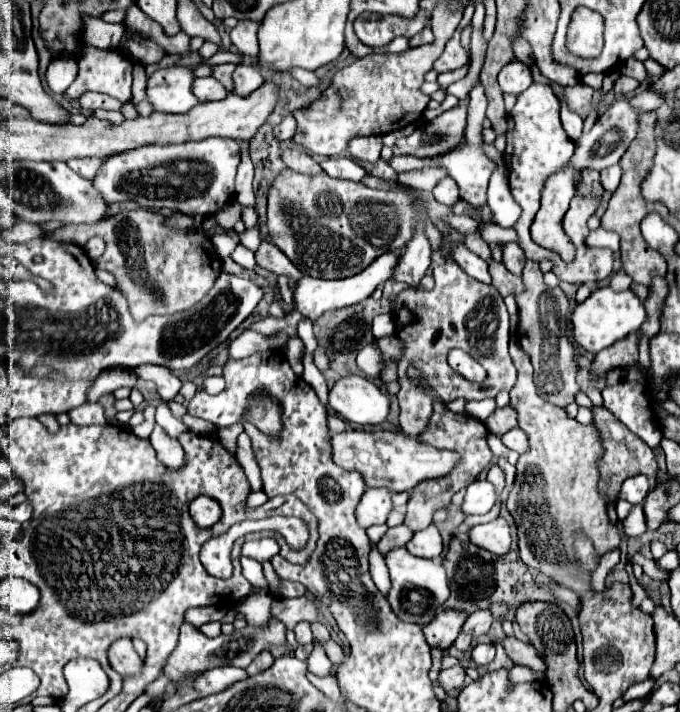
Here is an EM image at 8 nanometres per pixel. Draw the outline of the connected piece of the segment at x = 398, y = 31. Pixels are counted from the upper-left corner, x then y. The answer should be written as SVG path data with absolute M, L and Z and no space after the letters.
M419 10L413 18L364 12L354 22L357 37L371 48L381 48L397 36L413 38L425 28L431 28L431 18L425 10Z

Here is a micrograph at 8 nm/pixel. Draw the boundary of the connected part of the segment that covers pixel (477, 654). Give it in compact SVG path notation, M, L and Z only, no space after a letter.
M481 642L473 648L471 658L475 664L491 664L495 658L495 646L491 642Z

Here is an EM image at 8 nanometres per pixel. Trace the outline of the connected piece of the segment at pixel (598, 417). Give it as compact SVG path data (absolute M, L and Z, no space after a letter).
M593 408L593 422L603 438L603 448L605 448L605 458L599 462L601 470L601 488L605 488L609 502L615 500L615 492L621 488L623 480L629 476L645 474L645 476L655 476L657 474L657 462L653 456L653 450L641 442L625 424L621 424L613 414L609 414L605 408Z

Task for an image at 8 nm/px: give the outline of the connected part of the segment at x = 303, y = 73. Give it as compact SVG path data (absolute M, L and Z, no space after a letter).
M294 68L290 75L307 87L317 86L321 81L321 79L318 78L314 72L301 68Z

